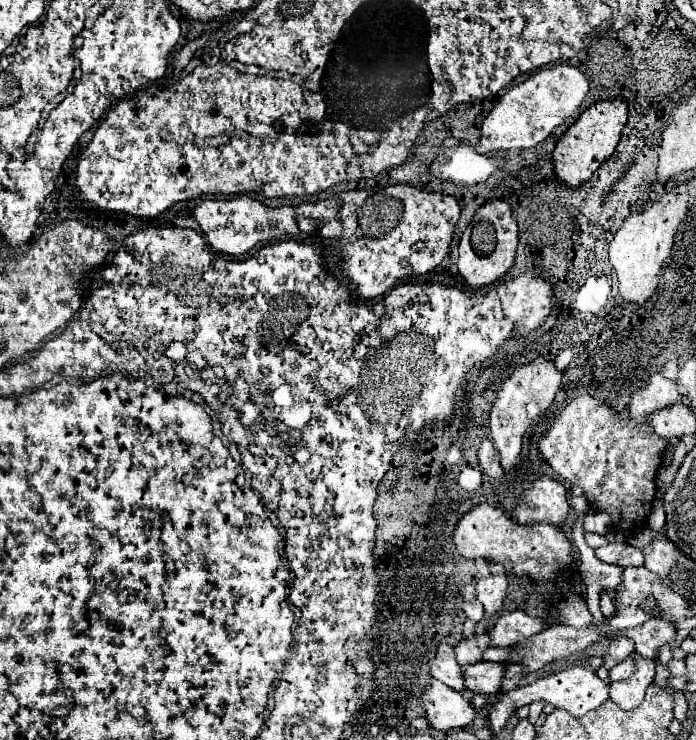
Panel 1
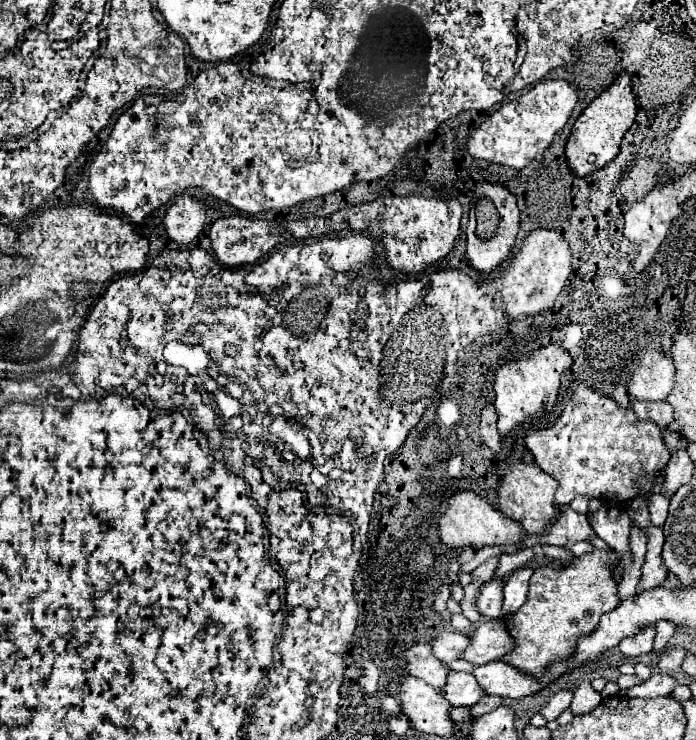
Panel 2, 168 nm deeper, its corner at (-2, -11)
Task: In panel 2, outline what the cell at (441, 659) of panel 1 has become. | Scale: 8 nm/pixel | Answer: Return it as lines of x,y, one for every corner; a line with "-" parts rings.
416,644
406,650
408,658
408,672
416,678
422,678
432,688
442,690
446,686
448,674
452,672
442,660
438,660
428,644

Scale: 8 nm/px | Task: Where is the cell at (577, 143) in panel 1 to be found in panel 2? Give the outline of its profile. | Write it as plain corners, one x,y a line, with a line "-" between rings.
622,74
616,78
616,82
602,92
576,120
570,138
566,142
566,164
570,172
576,178
586,178
606,164
610,164
620,148
620,142
624,134
632,128
636,118
636,104
634,104
634,94
630,86
630,76

